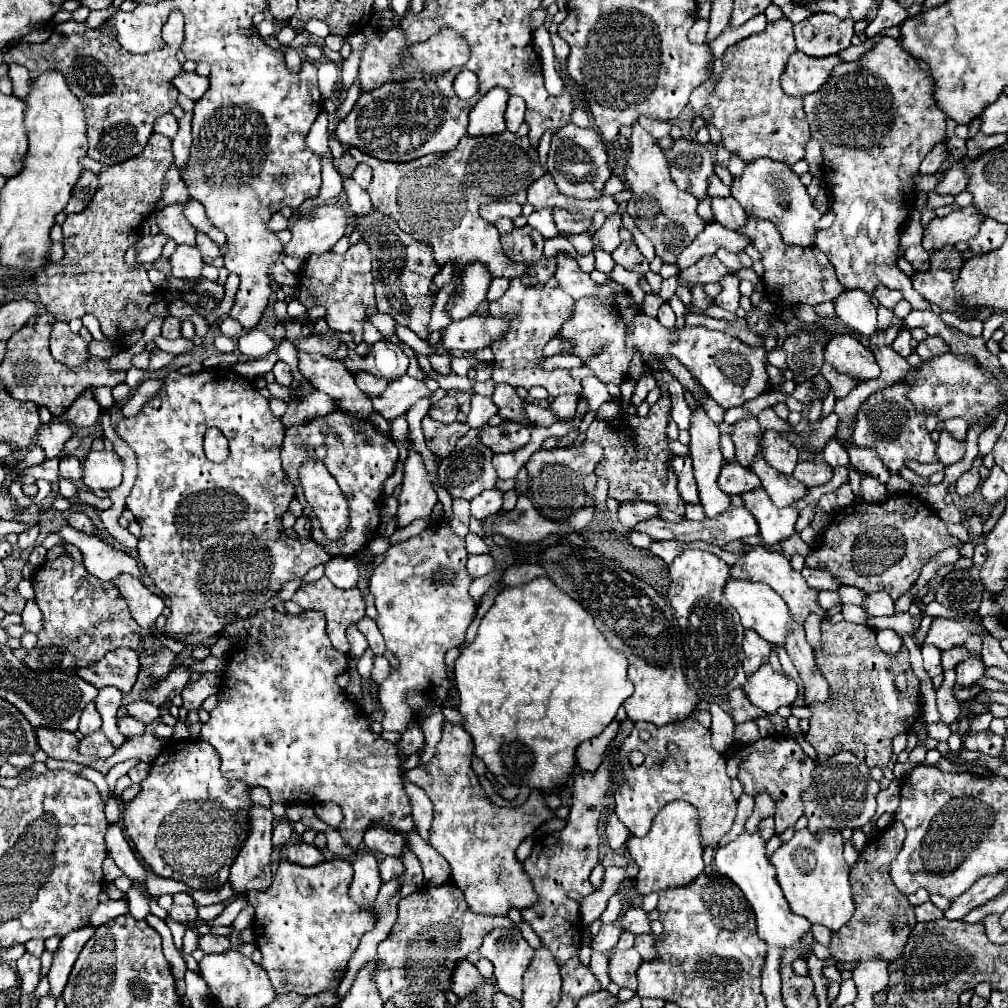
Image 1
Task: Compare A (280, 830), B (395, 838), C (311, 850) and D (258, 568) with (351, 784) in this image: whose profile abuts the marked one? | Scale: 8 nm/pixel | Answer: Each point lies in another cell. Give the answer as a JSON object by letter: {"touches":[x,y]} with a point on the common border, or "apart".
{"A":"apart","B":{"touches":[368,828]},"C":"apart","D":{"touches":[242,618]}}

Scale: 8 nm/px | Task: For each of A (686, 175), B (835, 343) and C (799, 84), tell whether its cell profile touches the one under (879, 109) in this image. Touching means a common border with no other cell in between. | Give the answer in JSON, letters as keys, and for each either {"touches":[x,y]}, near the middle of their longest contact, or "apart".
{"A":"apart","B":"apart","C":{"touches":[823,83]}}

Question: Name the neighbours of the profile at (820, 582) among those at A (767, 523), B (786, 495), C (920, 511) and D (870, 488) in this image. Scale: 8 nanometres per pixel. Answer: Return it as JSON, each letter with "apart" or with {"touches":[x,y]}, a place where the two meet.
{"A":"apart","B":"apart","C":{"touches":[826,571]},"D":"apart"}

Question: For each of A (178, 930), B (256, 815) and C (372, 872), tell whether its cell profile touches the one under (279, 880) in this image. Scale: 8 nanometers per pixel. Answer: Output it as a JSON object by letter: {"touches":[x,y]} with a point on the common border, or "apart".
{"A":"apart","B":{"touches":[262,890]},"C":{"touches":[348,889]}}

